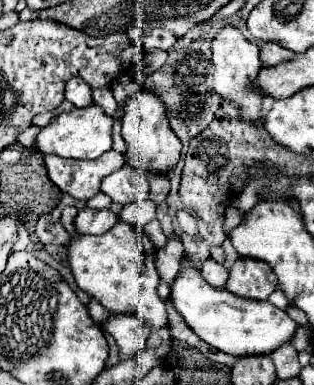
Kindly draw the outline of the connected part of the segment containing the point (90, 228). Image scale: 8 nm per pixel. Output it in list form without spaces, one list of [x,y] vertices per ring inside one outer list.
[[[79,209],[75,217],[75,229],[81,235],[103,235],[107,233],[119,217],[111,209]]]

